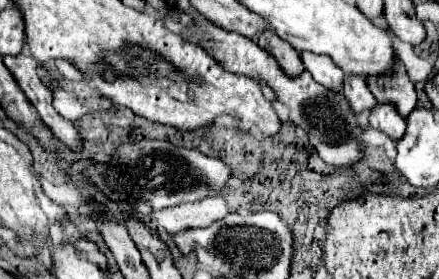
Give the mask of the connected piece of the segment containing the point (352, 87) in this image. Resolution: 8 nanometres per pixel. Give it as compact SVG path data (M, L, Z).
M345 75L343 91L345 91L345 97L349 99L349 105L353 105L353 111L357 111L357 113L369 111L377 103L377 99L369 91L369 87L361 75Z

